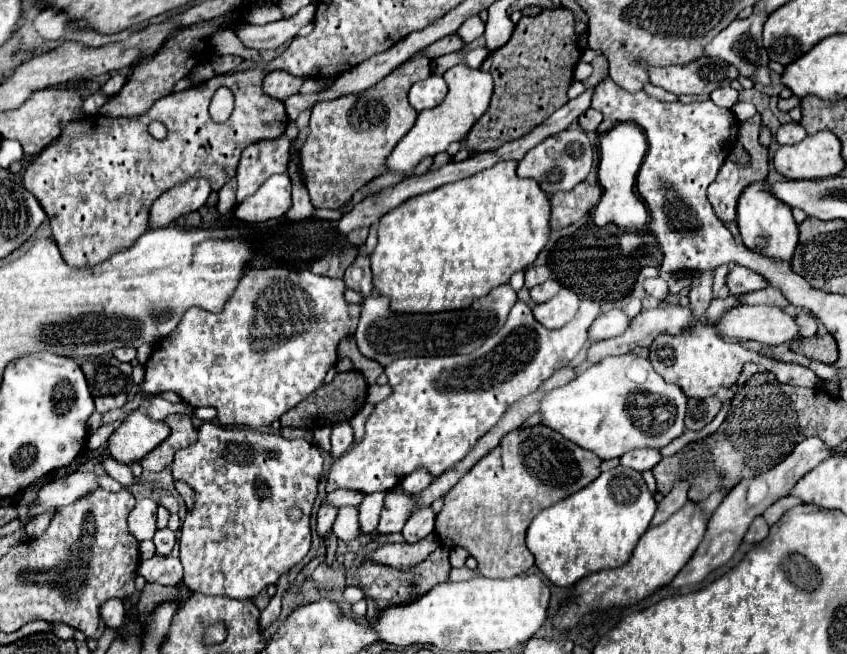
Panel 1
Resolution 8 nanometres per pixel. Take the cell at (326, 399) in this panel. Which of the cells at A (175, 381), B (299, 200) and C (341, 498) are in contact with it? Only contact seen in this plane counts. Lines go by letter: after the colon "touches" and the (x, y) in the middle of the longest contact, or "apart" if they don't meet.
A: touches (299, 403)
B: apart
C: apart

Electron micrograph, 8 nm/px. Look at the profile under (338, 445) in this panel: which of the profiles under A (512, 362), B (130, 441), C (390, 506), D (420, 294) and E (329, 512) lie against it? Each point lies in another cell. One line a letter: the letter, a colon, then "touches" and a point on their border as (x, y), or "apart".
A: touches (346, 451)
B: apart
C: apart
D: apart
E: apart

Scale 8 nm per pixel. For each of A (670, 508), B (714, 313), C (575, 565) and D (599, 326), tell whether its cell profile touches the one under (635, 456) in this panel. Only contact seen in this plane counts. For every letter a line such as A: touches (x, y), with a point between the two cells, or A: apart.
A: apart
B: apart
C: touches (630, 467)
D: apart

